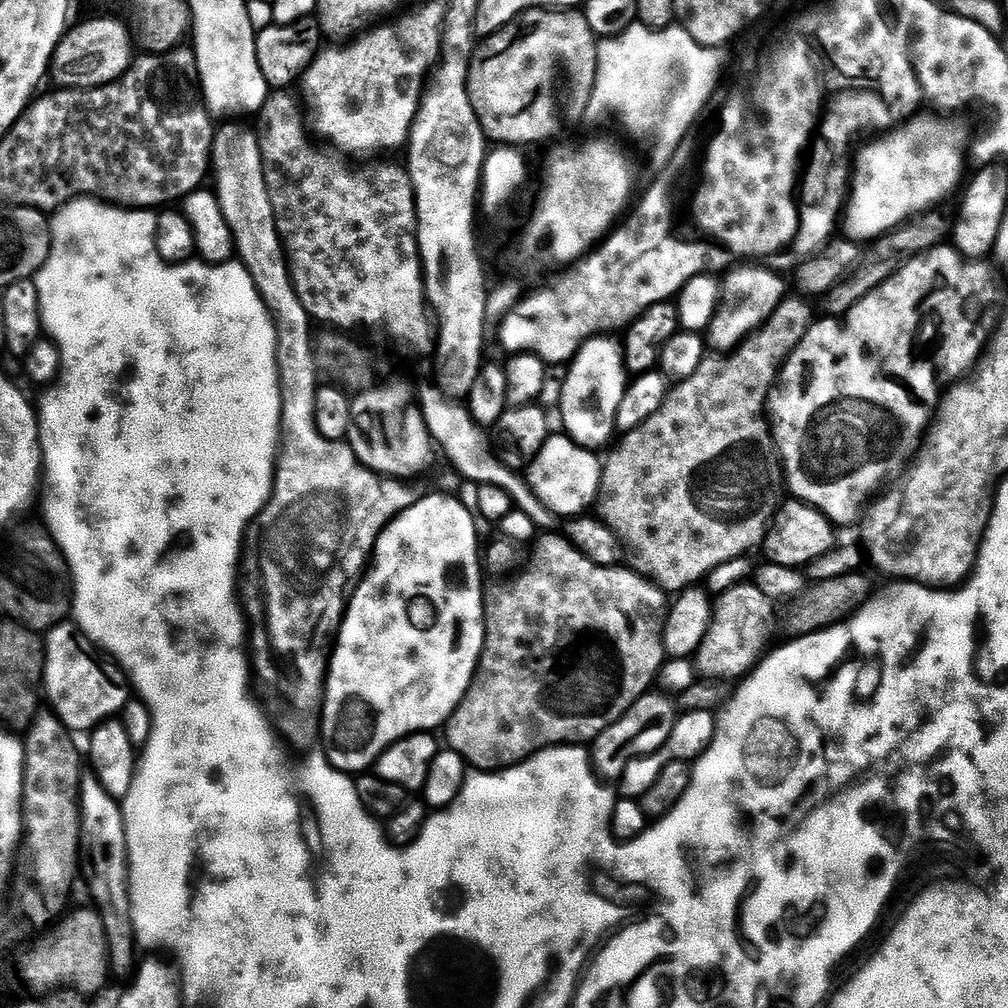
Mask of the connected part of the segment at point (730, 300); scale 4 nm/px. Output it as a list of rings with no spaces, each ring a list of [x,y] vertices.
[[[744,262],[741,268],[732,268],[728,277],[723,277],[720,290],[720,304],[712,319],[712,325],[708,327],[706,340],[716,350],[731,350],[736,347],[748,335],[756,331],[760,325],[768,320],[770,314],[785,299],[784,280],[776,272],[768,268],[759,268],[759,263]]]

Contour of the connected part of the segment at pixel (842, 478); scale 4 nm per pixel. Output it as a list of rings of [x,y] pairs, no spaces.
[[[952,246],[931,248],[923,256],[915,256],[909,264],[903,264],[894,275],[886,278],[886,282],[882,282],[882,286],[866,294],[866,298],[862,298],[862,302],[858,302],[858,306],[854,306],[854,310],[850,310],[843,319],[823,318],[824,320],[817,319],[813,323],[802,342],[798,342],[798,346],[789,354],[784,367],[780,369],[772,392],[768,395],[766,409],[772,425],[772,438],[776,441],[780,463],[784,466],[786,488],[795,499],[810,505],[811,508],[817,508],[833,525],[852,524],[863,514],[864,503],[887,480],[894,479],[900,471],[903,473],[915,461],[942,399],[942,387],[940,388],[936,381],[936,368],[946,379],[954,380],[950,382],[967,377],[979,365],[998,328],[998,312],[995,312],[995,308],[1000,300],[1000,276],[988,262],[984,258],[968,259]]]

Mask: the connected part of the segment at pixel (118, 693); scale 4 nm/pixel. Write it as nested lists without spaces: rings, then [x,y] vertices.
[[[72,622],[51,628],[46,634],[42,692],[47,703],[48,700],[52,703],[51,711],[55,717],[73,734],[91,733],[105,720],[119,717],[130,701],[128,677],[119,664],[105,658]]]

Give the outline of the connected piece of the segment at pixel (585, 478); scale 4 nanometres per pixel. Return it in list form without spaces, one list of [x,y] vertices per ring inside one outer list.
[[[566,434],[549,435],[548,441],[538,450],[526,469],[526,479],[532,493],[554,513],[557,518],[580,516],[597,503],[601,493],[602,460],[595,451],[573,443]]]

